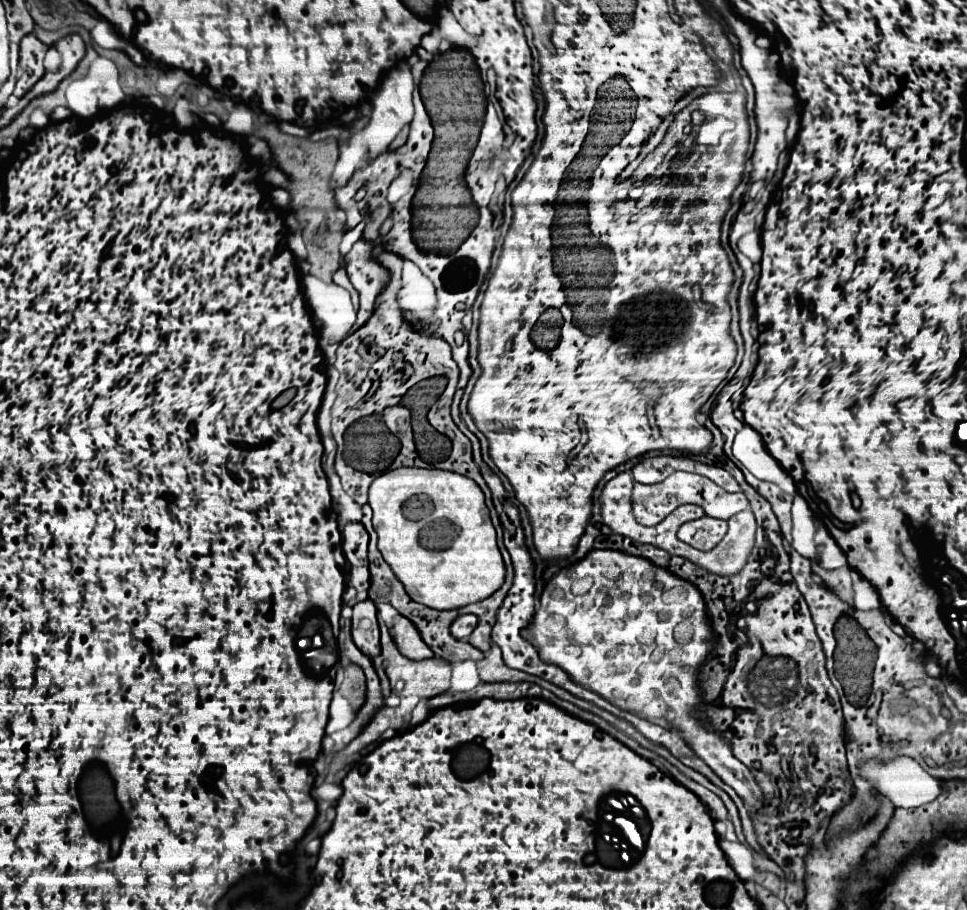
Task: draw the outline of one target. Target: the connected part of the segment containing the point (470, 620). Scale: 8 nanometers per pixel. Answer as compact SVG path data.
M459 615L453 623L451 623L451 635L455 639L467 639L467 635L471 635L471 631L475 629L475 615Z

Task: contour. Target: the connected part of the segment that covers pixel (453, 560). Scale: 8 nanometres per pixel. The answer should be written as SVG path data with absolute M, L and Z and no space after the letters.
M399 467L379 475L371 483L369 505L373 509L373 529L379 535L377 547L413 601L439 611L459 609L463 605L487 599L503 585L503 557L497 547L485 495L473 479L441 469Z

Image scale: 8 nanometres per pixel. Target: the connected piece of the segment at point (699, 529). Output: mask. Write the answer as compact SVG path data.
M701 517L679 527L677 537L699 551L711 551L727 533L727 521Z

